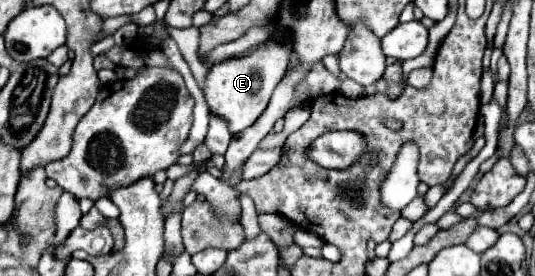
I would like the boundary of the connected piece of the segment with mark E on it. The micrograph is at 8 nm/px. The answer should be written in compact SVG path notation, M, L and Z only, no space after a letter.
M271 38L263 46L251 50L247 56L241 58L229 58L223 62L217 62L211 66L207 82L205 82L205 100L213 114L225 118L229 122L229 130L233 134L241 132L243 128L249 128L261 112L267 108L269 98L275 90L275 86L281 82L289 56L293 52L295 40L281 40L281 38Z

